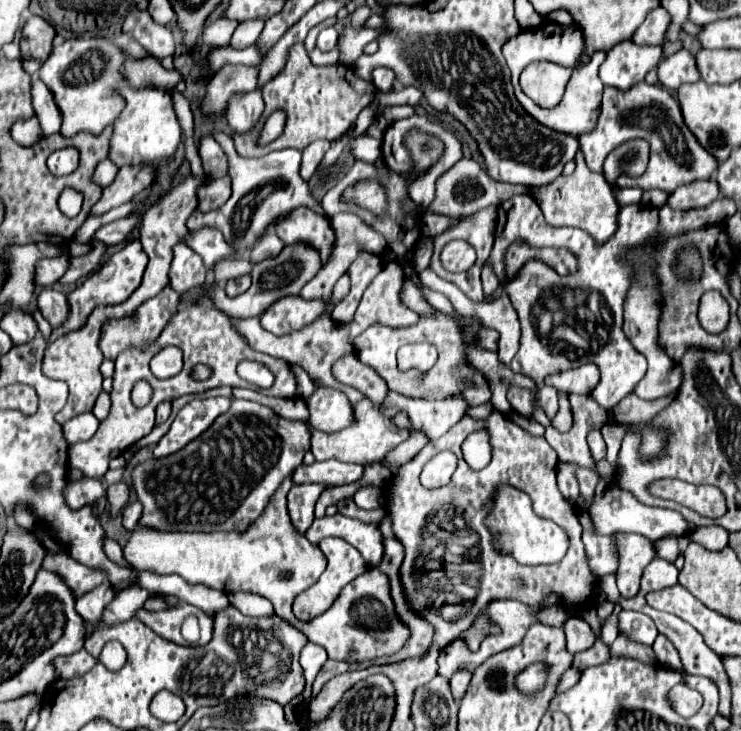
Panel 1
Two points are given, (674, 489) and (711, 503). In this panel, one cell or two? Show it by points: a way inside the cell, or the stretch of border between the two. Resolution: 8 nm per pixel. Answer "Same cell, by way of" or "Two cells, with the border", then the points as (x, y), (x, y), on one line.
Same cell, by way of (692, 498)

